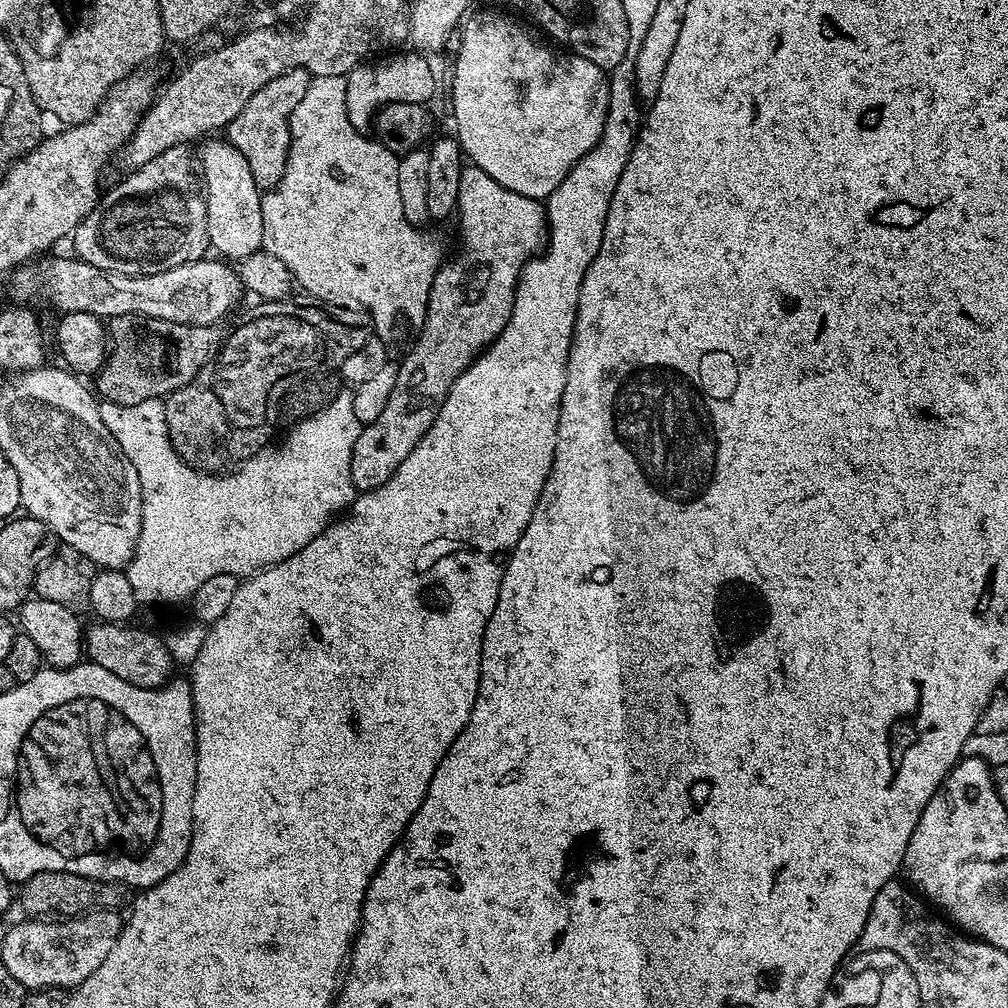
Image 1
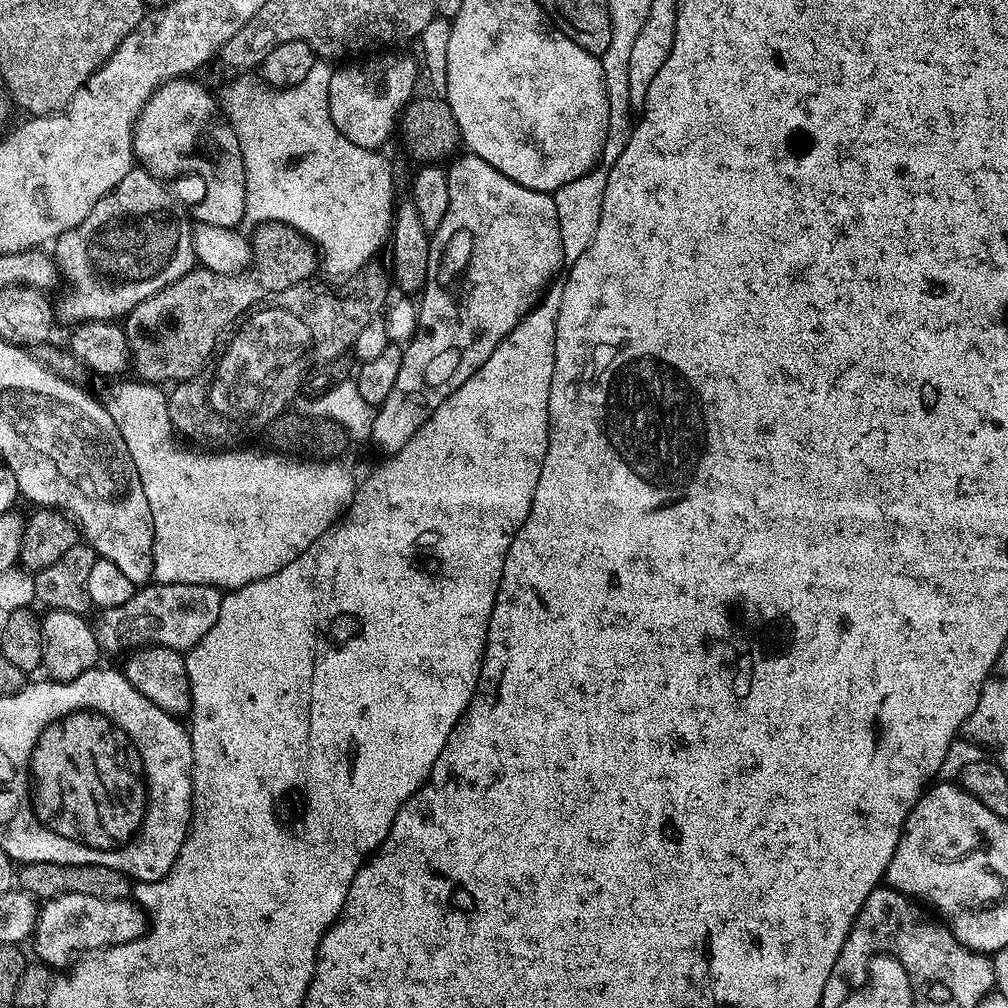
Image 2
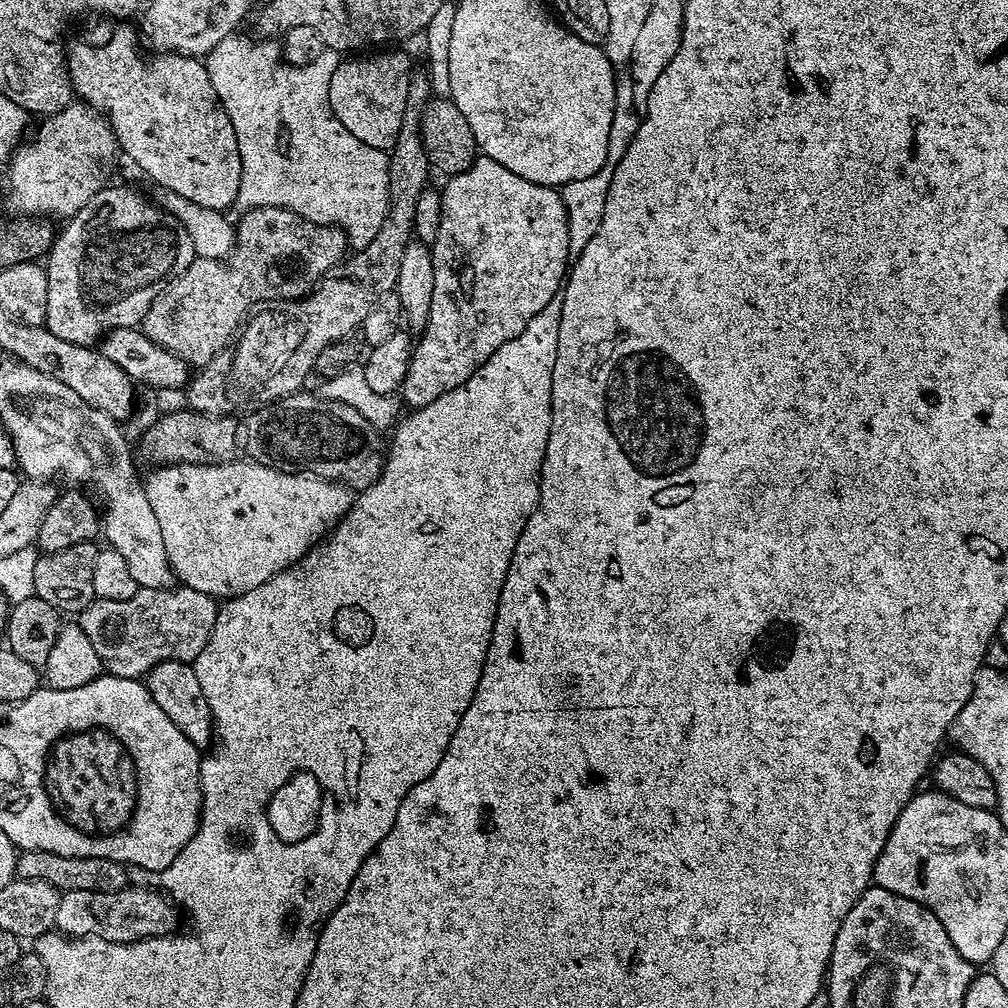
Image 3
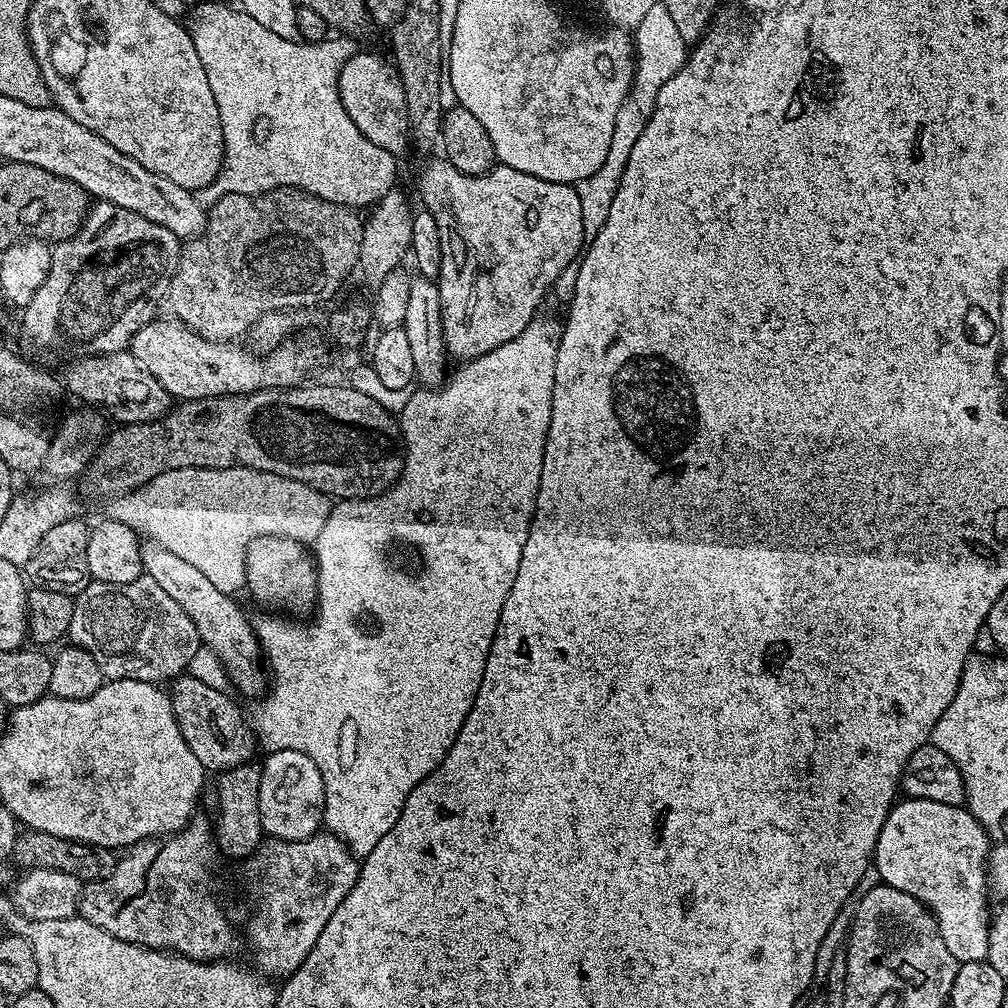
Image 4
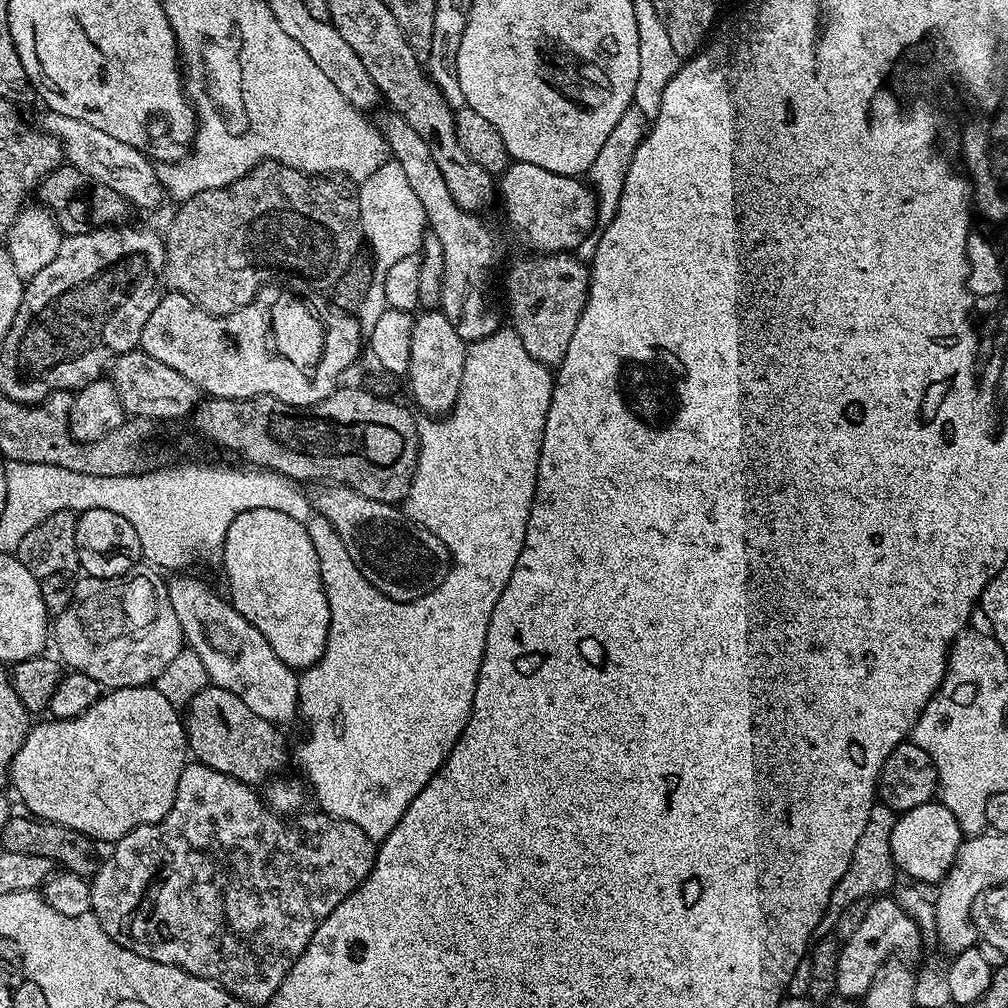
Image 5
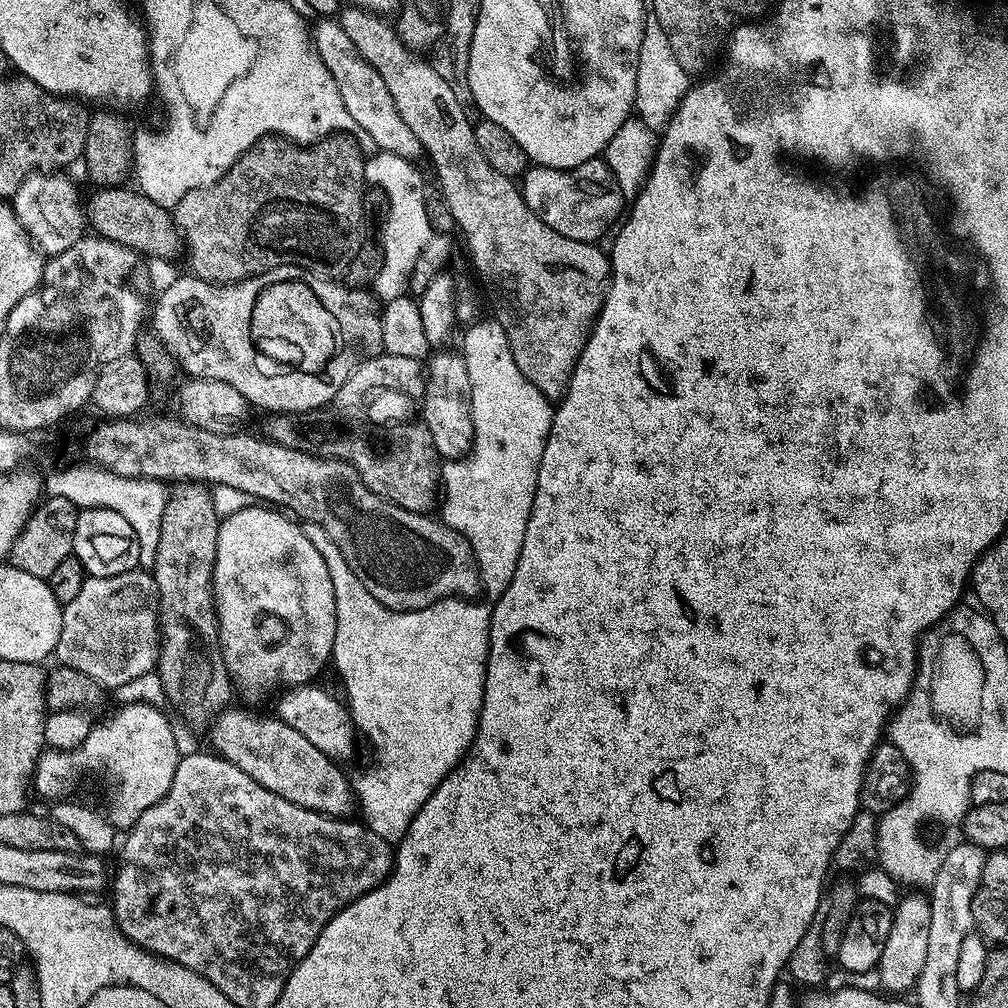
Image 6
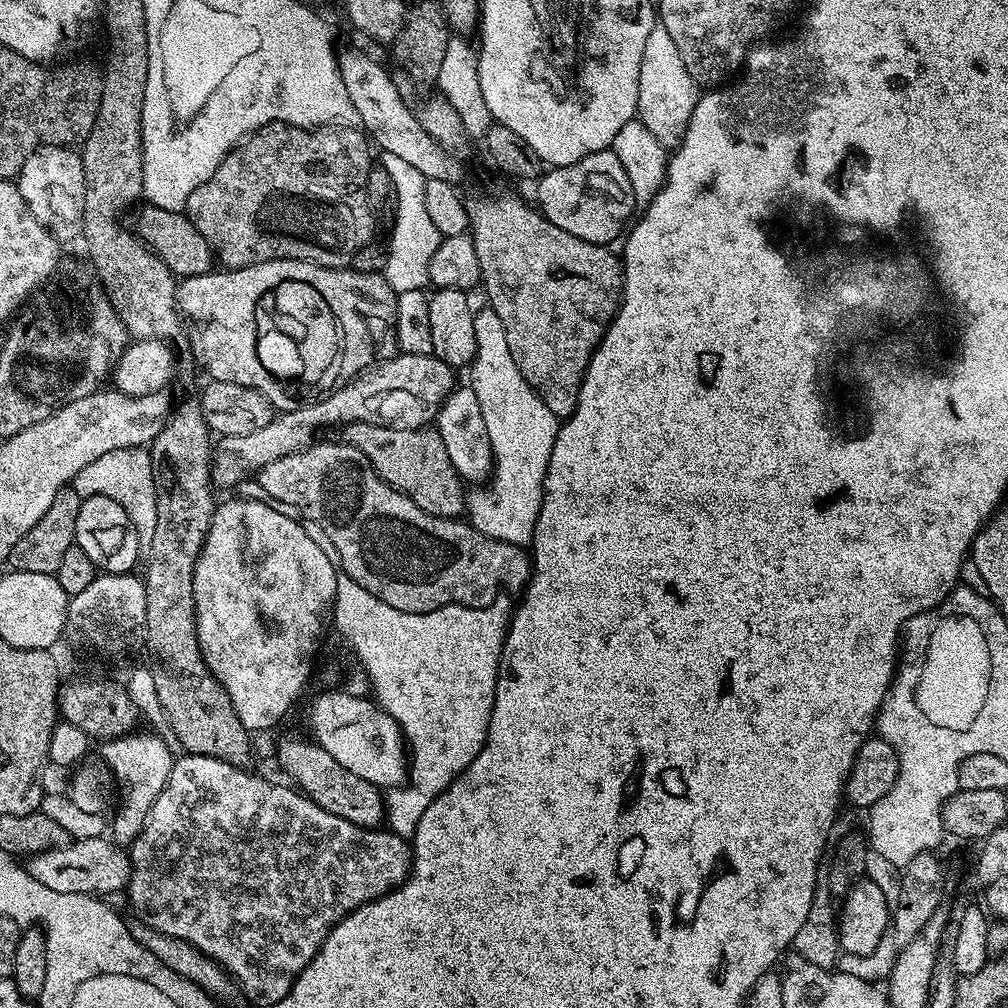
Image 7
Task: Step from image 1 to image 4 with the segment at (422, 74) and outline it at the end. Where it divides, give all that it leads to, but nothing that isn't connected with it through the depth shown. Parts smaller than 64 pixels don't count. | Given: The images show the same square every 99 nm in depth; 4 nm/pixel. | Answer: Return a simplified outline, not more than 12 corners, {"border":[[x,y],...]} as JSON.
{"border":[[357,51],[338,94],[350,122],[400,158],[406,94],[391,59]]}

